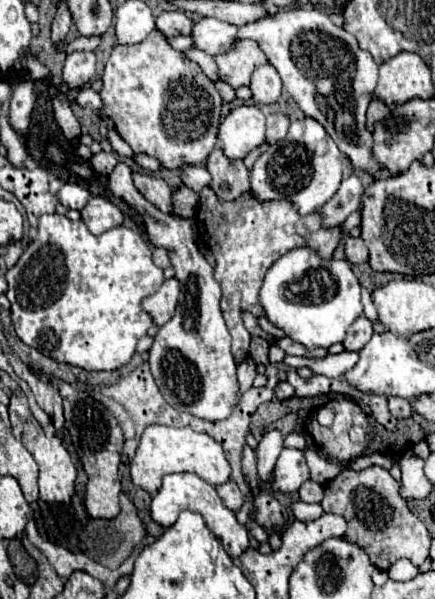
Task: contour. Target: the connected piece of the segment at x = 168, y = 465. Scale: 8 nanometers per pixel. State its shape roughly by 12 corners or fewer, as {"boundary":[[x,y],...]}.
{"boundary":[[148,425],[130,461],[152,495],[168,473],[230,479],[222,447],[192,427]]}

